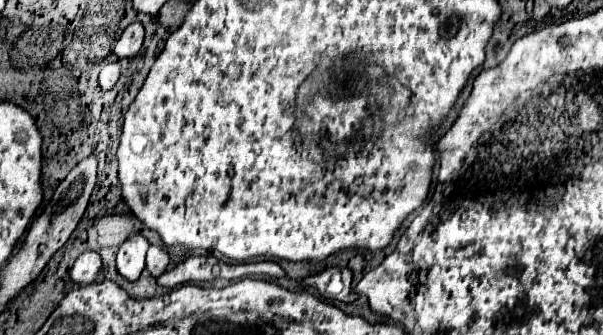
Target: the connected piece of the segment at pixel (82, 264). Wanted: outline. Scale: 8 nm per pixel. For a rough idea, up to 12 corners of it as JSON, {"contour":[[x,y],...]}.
{"contour":[[83,252],[69,278],[91,284],[101,270],[97,252]]}

